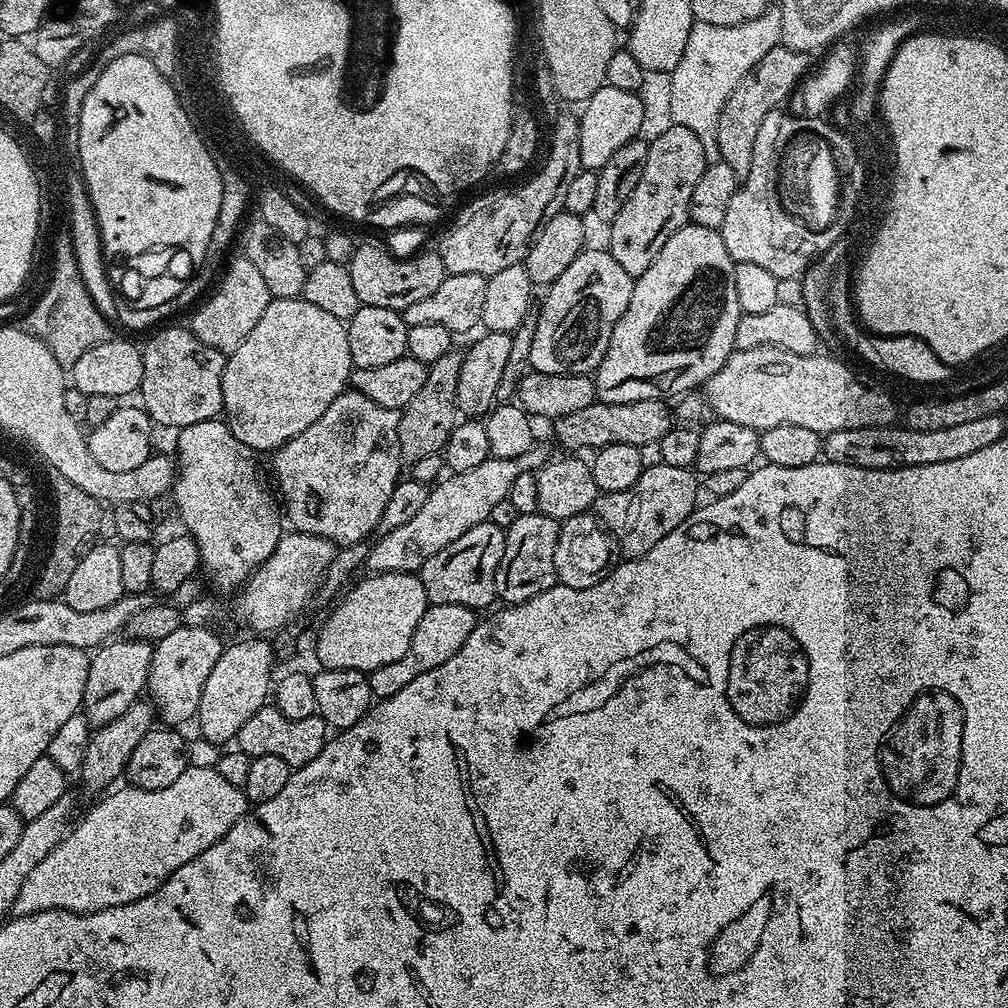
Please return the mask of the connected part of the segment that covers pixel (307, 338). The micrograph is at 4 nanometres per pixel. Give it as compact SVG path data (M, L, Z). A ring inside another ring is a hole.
M273 298L266 306L266 314L258 318L258 326L254 326L254 330L246 334L242 346L235 348L225 359L222 374L222 412L227 426L234 438L252 449L253 453L271 453L290 442L290 438L302 434L306 426L314 426L314 422L318 422L318 418L326 414L326 406L330 406L334 398L346 391L353 367L345 321L334 318L334 314L326 314L326 310L319 306L310 306L310 302L303 298Z

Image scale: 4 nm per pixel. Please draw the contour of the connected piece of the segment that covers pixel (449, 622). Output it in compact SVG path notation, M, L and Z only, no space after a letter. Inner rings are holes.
M429 604L418 622L418 630L414 630L414 638L410 638L410 650L406 650L406 654L402 654L398 662L390 662L367 673L373 697L380 700L390 698L398 694L402 686L410 686L410 682L414 682L418 674L426 674L426 670L434 670L434 666L442 666L446 658L454 658L454 654L462 650L462 642L466 642L466 638L470 638L470 634L476 629L477 623L477 613L466 606Z

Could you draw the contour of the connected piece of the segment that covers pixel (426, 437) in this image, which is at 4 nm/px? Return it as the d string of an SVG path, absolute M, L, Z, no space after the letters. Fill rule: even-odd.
M453 350L442 354L438 362L427 365L428 377L422 390L414 394L414 398L400 412L398 426L398 442L400 443L400 459L411 466L418 458L426 458L443 453L452 429L458 423L456 391L458 390L458 370L462 370L464 352Z

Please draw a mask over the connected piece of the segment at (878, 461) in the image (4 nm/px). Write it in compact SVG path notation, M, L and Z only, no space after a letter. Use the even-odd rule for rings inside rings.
M1003 415L990 418L977 418L975 422L965 422L950 426L946 430L910 430L906 426L886 428L859 428L858 430L838 430L829 432L822 440L822 456L825 461L834 464L849 464L859 468L909 468L926 466L934 462L954 462L954 458L966 458L966 454L975 454L985 446L994 446L1006 434Z

